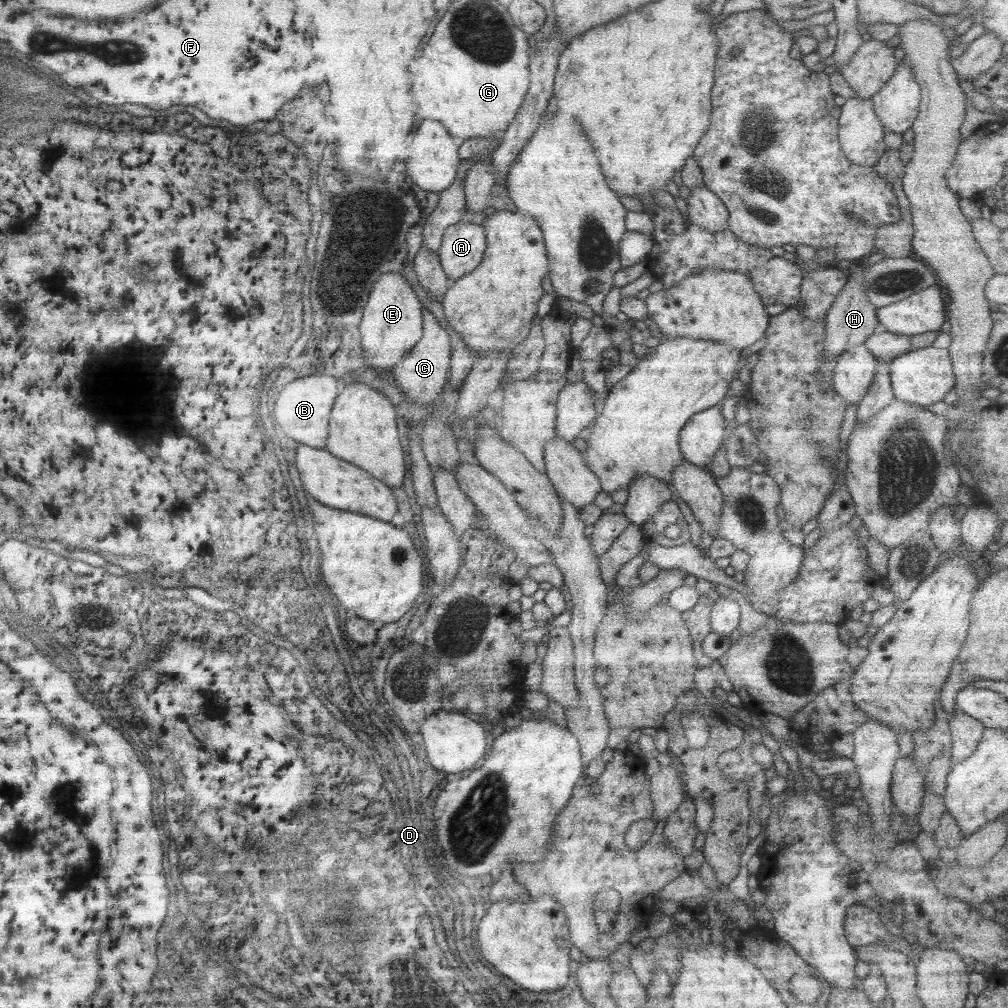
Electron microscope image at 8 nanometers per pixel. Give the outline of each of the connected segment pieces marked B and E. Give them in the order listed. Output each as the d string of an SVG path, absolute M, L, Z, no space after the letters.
M303 376L297 380L291 380L281 394L275 400L273 418L277 426L295 442L305 444L309 448L323 448L325 446L325 434L327 434L328 415L331 411L331 404L335 400L335 380L331 376Z
M387 271L375 280L358 324L362 356L369 369L392 371L395 364L419 341L422 333L422 308L414 289L405 277Z

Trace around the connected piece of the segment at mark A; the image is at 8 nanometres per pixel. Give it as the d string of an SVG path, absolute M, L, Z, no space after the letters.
M462 219L443 231L436 250L439 266L452 282L473 271L483 258L485 232L481 225Z

